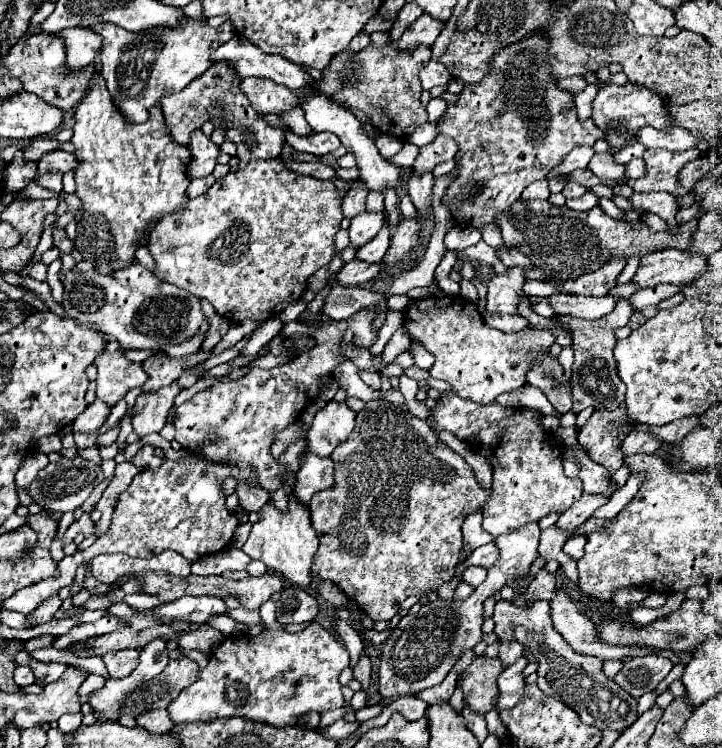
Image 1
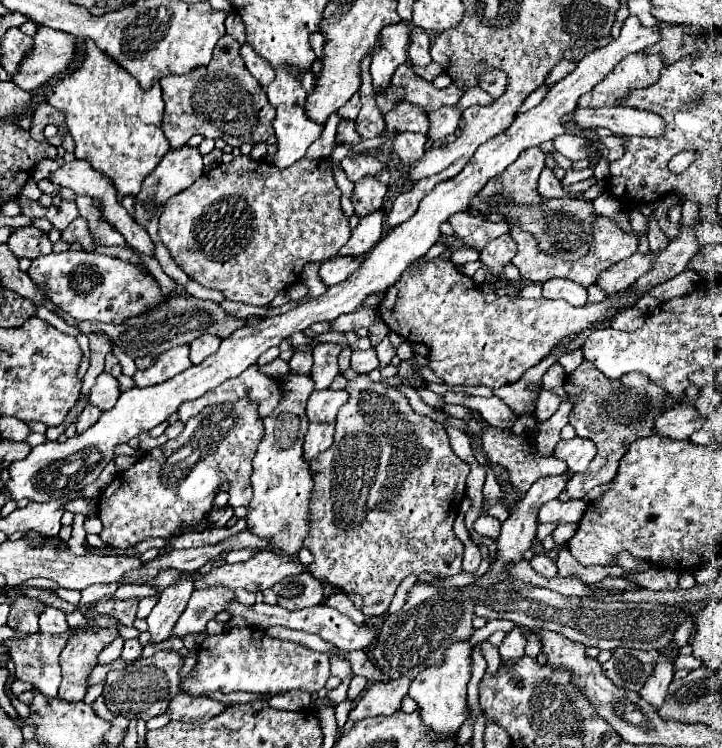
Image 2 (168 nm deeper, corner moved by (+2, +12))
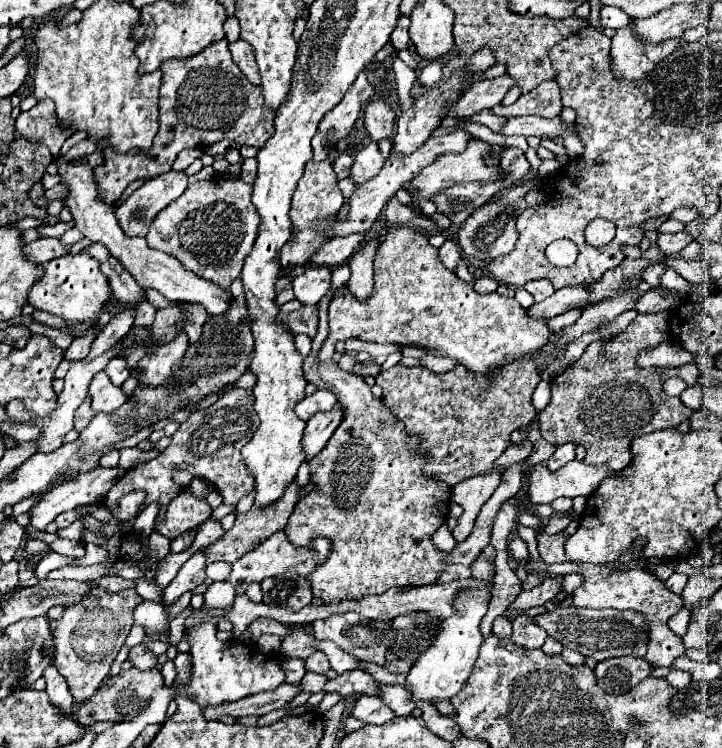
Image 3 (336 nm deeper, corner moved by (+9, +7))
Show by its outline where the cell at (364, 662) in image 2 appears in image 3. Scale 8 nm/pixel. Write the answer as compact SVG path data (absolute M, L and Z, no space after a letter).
M378 685L378 697L396 711L396 715L410 715L414 705L408 701L408 693L404 693L402 685Z

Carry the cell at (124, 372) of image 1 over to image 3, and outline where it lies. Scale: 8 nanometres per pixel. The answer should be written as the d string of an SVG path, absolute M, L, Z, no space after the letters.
M112 357L110 363L106 365L104 373L110 377L110 381L112 381L114 385L122 385L122 383L128 379L128 375L130 375L130 371L126 369L124 361L120 361L120 357Z

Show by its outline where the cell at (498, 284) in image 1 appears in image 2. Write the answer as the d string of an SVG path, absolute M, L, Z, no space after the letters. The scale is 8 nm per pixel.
M503 234L503 236L491 240L491 244L487 244L481 250L481 262L485 268L489 268L491 276L499 278L503 272L503 266L513 260L515 252L517 252L515 240L511 240L509 234Z

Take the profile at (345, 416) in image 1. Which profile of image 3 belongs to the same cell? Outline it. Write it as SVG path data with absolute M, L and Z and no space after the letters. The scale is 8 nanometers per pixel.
M318 389L314 395L304 397L298 405L296 405L296 415L302 421L308 421L312 415L320 413L320 411L330 411L336 405L336 397L334 393L328 393L326 389Z

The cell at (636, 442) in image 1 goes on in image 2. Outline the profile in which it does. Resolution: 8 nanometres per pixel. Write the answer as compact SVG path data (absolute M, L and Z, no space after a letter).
M677 404L671 410L665 410L655 420L657 434L675 438L675 440L687 440L695 430L699 430L705 424L705 418L695 412L691 404Z

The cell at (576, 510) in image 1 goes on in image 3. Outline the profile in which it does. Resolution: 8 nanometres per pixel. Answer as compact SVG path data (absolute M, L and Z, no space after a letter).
M652 313L652 315L638 315L618 337L606 341L606 353L608 359L600 357L600 345L590 343L584 351L584 355L566 367L560 375L552 379L552 401L548 407L540 413L540 431L544 433L544 439L552 445L556 445L556 439L566 439L572 443L580 443L586 449L584 463L588 465L606 465L610 471L622 471L630 459L630 443L636 437L642 437L650 431L660 431L660 429L676 429L682 421L686 421L692 411L684 407L684 403L678 397L670 397L662 389L665 380L671 377L680 377L687 386L696 383L700 384L700 369L696 363L684 365L682 369L666 369L660 375L660 369L640 369L636 365L636 355L642 347L654 347L662 341L668 339L668 319L670 315L664 313Z

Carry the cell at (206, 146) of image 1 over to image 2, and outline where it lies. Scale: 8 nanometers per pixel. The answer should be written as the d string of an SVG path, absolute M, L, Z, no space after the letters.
M183 146L179 150L171 150L163 156L163 160L159 162L159 168L155 168L155 172L151 172L151 176L147 176L147 180L143 180L143 188L139 192L139 196L135 196L135 214L133 214L133 220L137 224L141 224L153 242L159 240L157 236L157 210L161 210L165 206L165 202L187 190L199 176L203 174L203 158L199 154L197 148L191 148L191 146Z

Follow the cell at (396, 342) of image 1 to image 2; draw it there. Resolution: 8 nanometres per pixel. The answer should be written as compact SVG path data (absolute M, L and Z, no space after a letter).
M385 337L375 348L375 350L380 361L380 368L387 366L390 360L396 355L396 350L394 349L388 337Z

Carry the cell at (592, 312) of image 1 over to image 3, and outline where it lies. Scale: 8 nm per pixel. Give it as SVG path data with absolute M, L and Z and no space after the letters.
M548 279L528 281L528 283L524 285L524 289L526 289L528 293L532 293L536 301L544 301L544 299L546 299L546 297L550 297L550 293L554 291L554 287L550 285L550 281L548 281Z

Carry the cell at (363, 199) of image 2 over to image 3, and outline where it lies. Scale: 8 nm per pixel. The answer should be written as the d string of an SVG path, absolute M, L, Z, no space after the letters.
M370 139L364 141L364 149L360 149L354 157L350 179L356 187L362 187L366 181L376 177L384 165L384 157L378 151L378 145Z

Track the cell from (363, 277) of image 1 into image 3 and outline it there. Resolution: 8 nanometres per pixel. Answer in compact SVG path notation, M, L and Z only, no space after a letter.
M308 267L302 275L294 277L294 295L302 305L316 305L332 287L330 267Z

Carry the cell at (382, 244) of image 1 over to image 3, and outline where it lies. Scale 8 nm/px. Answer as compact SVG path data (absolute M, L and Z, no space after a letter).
M352 233L348 237L336 237L326 241L324 247L320 247L320 251L316 253L316 257L312 257L312 263L316 265L326 265L326 267L336 267L346 263L364 243L364 233Z

